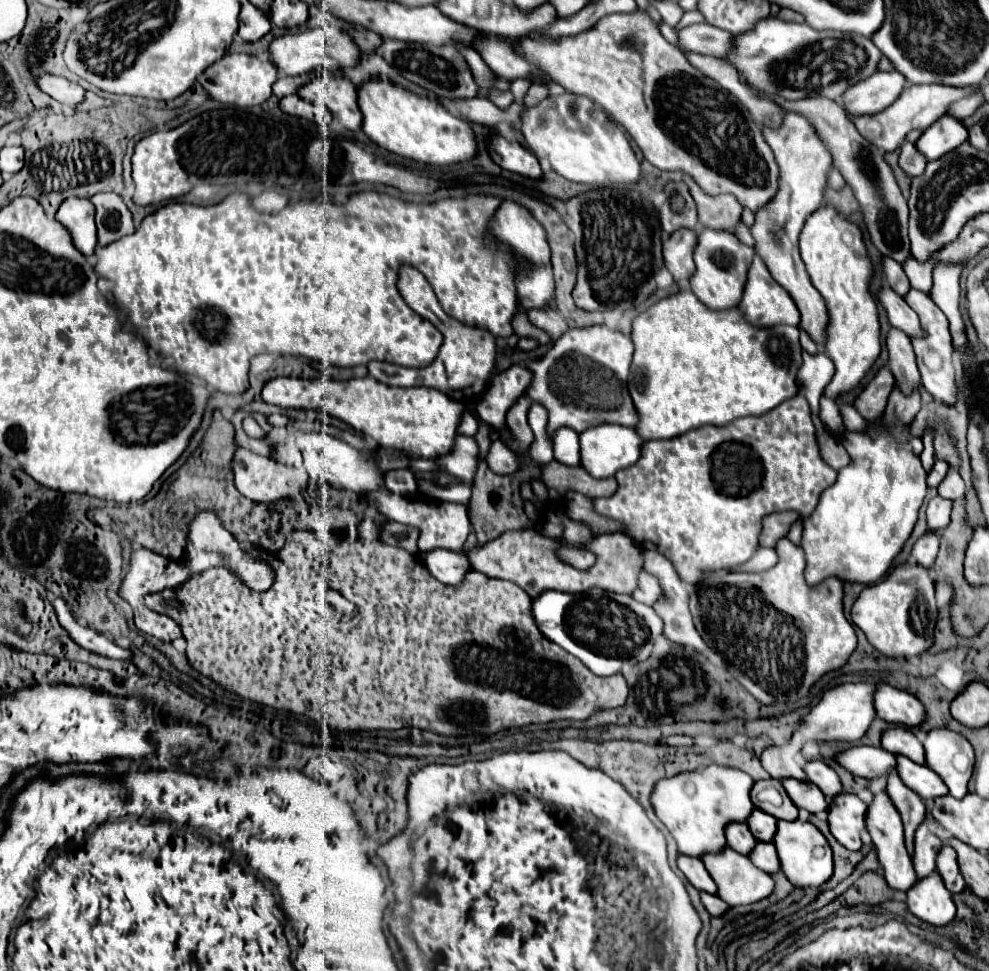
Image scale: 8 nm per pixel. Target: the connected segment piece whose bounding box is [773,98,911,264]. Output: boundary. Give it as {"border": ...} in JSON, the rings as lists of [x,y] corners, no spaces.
{"border":[[[773,98],[773,100],[777,100],[781,106],[787,106],[787,112],[799,112],[805,118],[811,118],[811,124],[815,126],[815,130],[819,130],[819,136],[831,146],[831,154],[835,158],[835,168],[839,168],[839,172],[843,174],[847,184],[853,188],[853,192],[861,204],[865,224],[867,224],[873,244],[881,250],[883,256],[893,258],[899,264],[905,264],[905,260],[911,256],[909,236],[907,236],[909,208],[895,182],[891,166],[883,160],[883,152],[879,148],[871,146],[855,130],[855,126],[851,126],[845,110],[829,98],[803,98],[803,100],[795,100],[795,102],[787,102],[785,98]]]}

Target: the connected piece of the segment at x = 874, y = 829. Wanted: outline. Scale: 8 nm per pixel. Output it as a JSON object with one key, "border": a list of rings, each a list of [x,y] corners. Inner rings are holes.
{"border":[[[881,792],[881,794],[875,794],[871,806],[869,806],[869,812],[867,812],[867,830],[873,838],[873,844],[875,844],[875,852],[877,852],[877,858],[879,858],[879,864],[883,868],[883,876],[885,876],[885,882],[889,884],[889,888],[893,890],[901,890],[901,892],[907,892],[915,882],[915,870],[911,866],[911,856],[907,854],[905,850],[905,842],[903,842],[903,824],[901,824],[901,818],[899,818],[899,812],[895,810],[893,802],[887,798],[887,792]]]}

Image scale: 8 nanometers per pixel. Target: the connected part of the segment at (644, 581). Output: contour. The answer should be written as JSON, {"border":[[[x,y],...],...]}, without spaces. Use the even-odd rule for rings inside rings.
{"border":[[[643,570],[639,574],[639,584],[637,584],[637,590],[633,592],[633,598],[637,602],[653,606],[655,602],[659,602],[663,598],[663,588],[653,574],[647,574],[647,570]]]}

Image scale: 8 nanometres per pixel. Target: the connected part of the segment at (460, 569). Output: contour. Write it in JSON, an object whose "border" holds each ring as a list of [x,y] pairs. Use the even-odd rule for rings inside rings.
{"border":[[[433,550],[431,554],[421,554],[421,560],[429,568],[429,572],[443,584],[459,584],[467,568],[467,554],[455,554],[451,550]]]}

